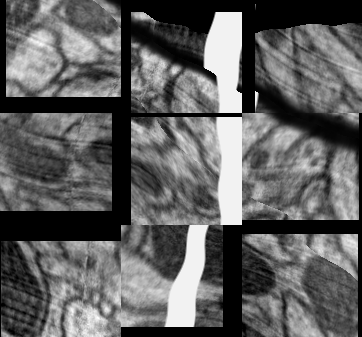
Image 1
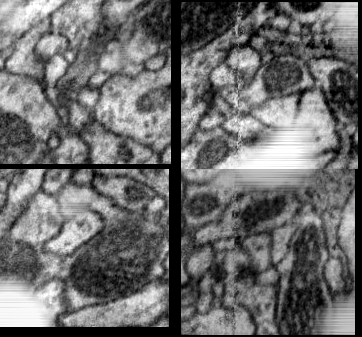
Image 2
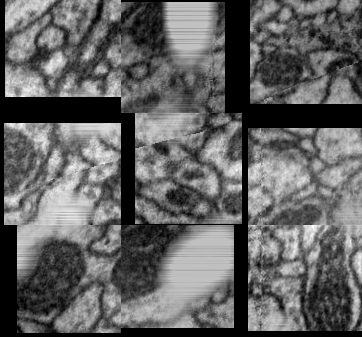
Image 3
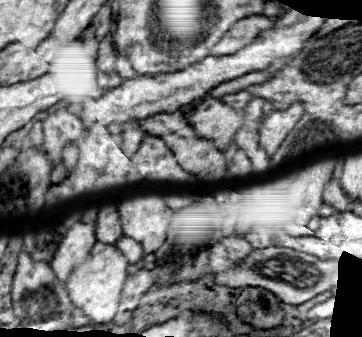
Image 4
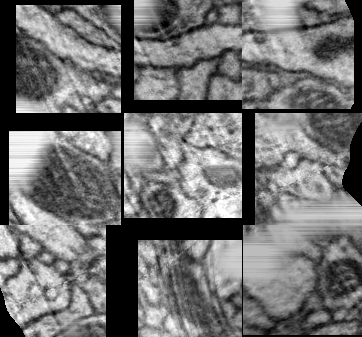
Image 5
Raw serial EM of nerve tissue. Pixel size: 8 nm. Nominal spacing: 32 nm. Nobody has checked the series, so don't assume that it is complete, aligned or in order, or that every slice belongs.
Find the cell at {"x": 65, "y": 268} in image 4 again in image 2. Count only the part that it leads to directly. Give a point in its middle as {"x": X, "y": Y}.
{"x": 280, "y": 114}

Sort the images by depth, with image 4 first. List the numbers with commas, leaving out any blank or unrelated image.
4, 5, 1, 3, 2

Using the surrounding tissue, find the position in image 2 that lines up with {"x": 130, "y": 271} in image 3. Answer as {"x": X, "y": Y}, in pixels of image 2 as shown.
{"x": 111, "y": 274}

